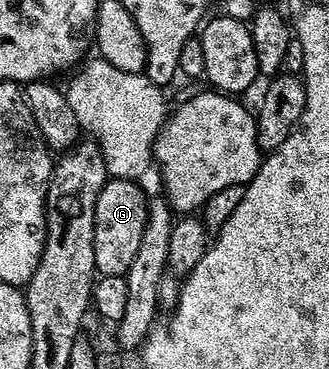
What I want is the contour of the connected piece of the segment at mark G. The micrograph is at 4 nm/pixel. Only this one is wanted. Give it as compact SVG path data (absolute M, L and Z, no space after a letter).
M108 177L107 183L101 188L101 196L97 196L93 256L96 271L102 276L126 275L129 264L133 264L133 256L137 256L149 205L148 195L143 195L139 185L138 181L129 178Z

